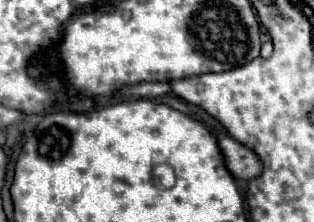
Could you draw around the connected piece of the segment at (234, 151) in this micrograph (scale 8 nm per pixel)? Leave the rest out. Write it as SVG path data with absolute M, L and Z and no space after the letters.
M214 131L216 139L218 139L218 147L224 155L224 161L226 161L226 167L228 171L232 173L234 179L252 179L256 175L260 175L262 171L262 165L260 165L260 159L244 145L240 145L238 141L234 141L232 137L224 135L224 133L218 133Z

